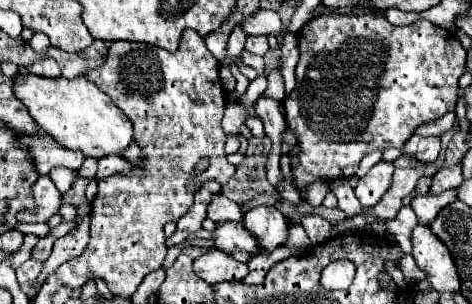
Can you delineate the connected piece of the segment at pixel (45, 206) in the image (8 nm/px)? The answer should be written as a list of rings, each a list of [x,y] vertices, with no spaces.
[[[49,177],[37,179],[37,189],[31,191],[35,197],[35,211],[31,215],[19,215],[17,221],[49,221],[51,215],[59,211],[61,195]]]

